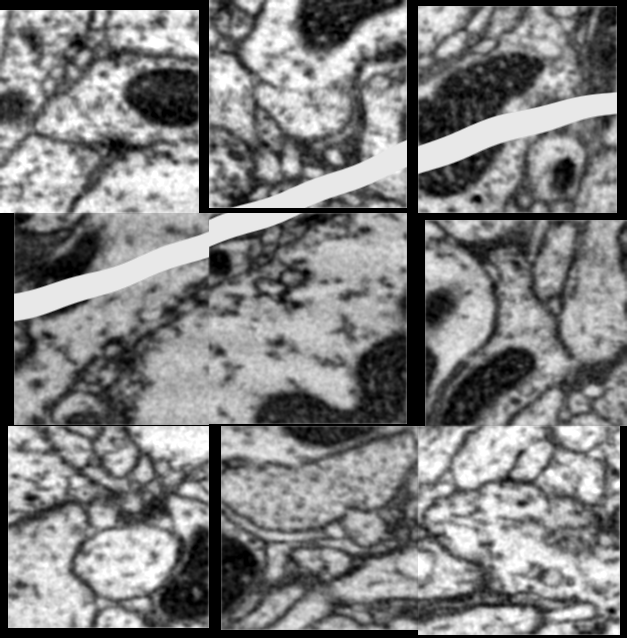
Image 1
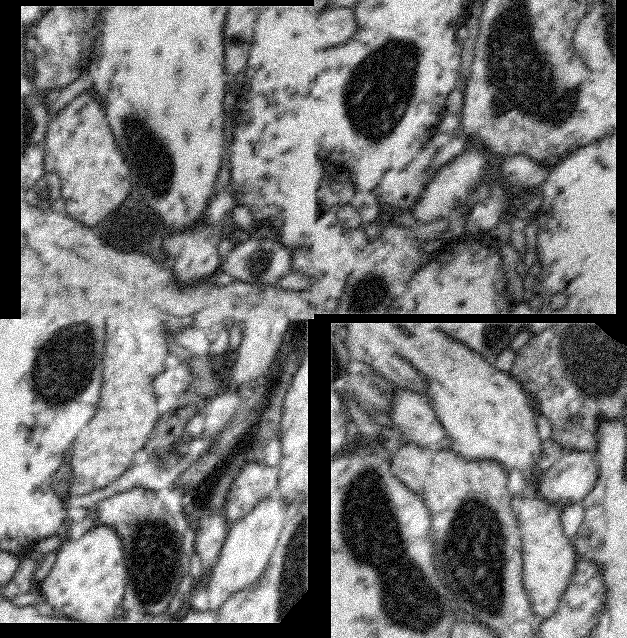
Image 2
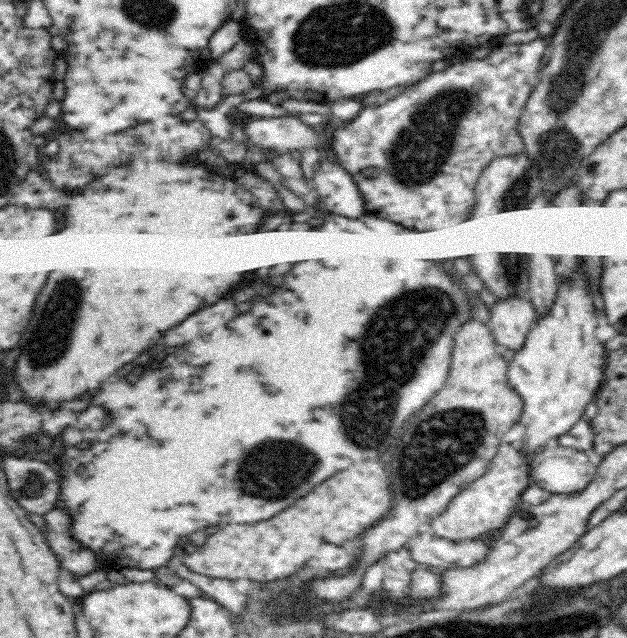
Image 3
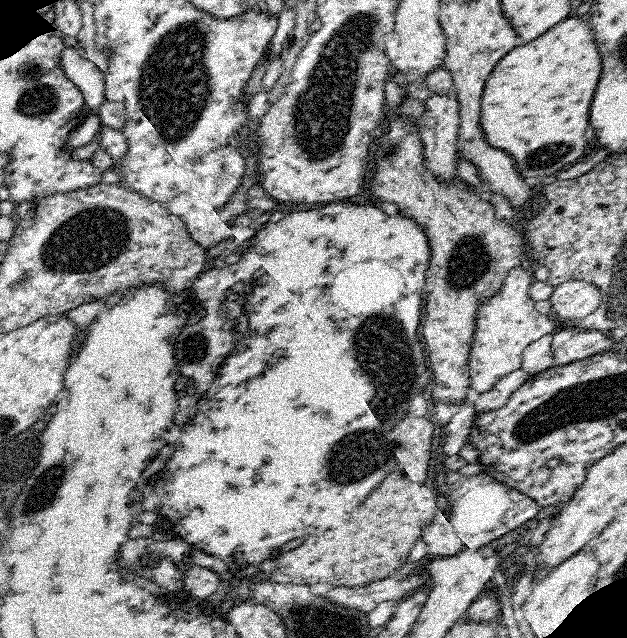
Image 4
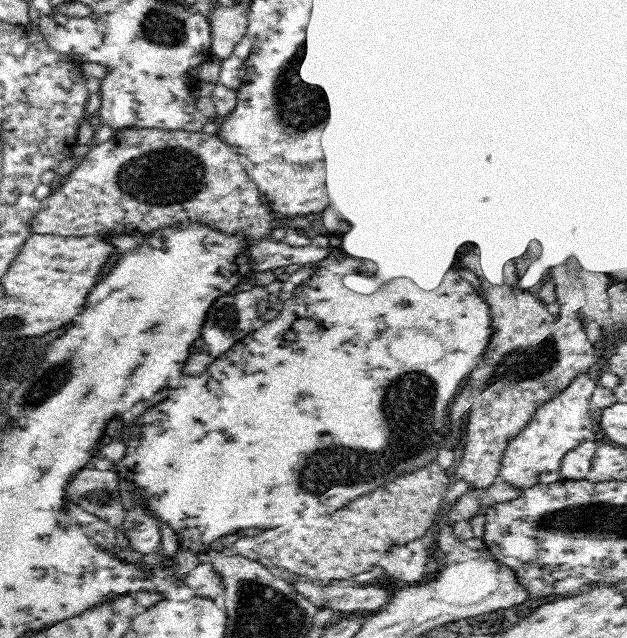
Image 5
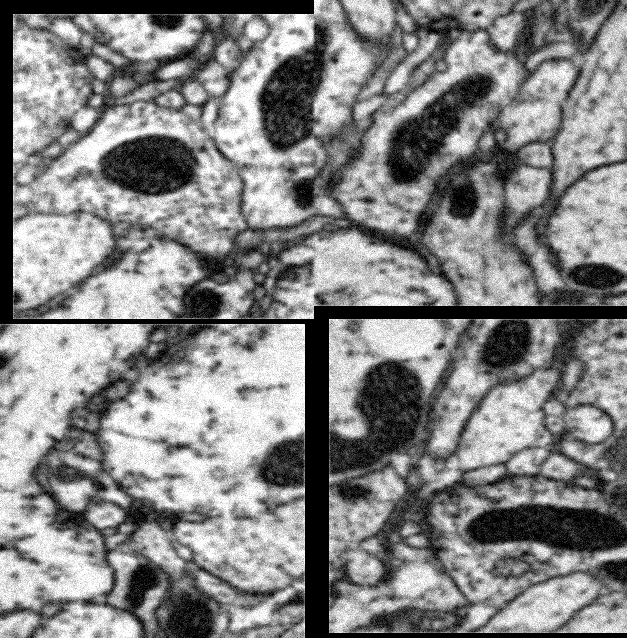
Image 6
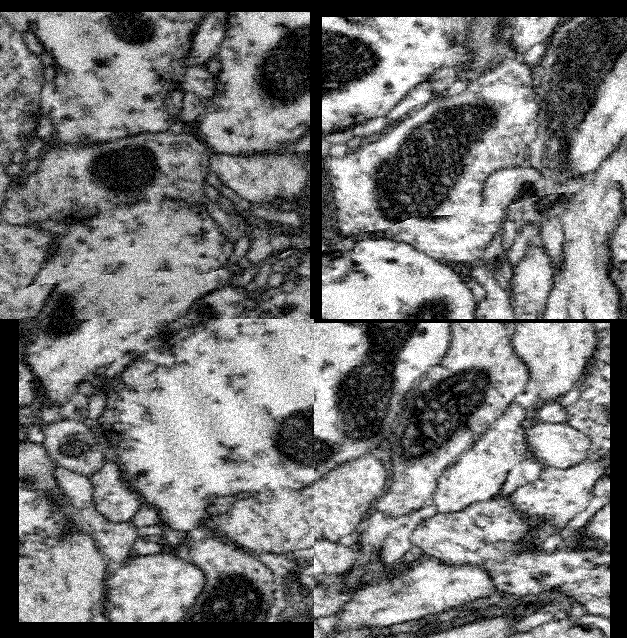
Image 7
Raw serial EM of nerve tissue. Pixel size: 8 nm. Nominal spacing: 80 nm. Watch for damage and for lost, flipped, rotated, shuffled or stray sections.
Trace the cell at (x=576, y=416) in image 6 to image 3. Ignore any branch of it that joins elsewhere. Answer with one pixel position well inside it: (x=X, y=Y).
(x=558, y=470)

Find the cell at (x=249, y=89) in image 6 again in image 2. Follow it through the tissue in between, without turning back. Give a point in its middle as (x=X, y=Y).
(x=369, y=108)

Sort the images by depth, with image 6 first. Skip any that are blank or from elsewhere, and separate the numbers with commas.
6, 4, 5, 1, 7, 2, 3

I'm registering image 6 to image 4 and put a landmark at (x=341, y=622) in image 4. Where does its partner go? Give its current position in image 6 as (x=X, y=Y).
(x=209, y=609)

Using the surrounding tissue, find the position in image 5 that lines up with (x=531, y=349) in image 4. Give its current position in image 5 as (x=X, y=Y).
(x=570, y=450)

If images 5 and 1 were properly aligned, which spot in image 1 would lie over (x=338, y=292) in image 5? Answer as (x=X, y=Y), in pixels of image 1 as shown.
(x=332, y=248)

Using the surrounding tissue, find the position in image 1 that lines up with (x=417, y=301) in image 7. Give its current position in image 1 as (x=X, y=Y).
(x=436, y=277)

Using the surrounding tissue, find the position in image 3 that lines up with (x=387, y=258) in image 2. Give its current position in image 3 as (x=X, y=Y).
(x=183, y=136)

